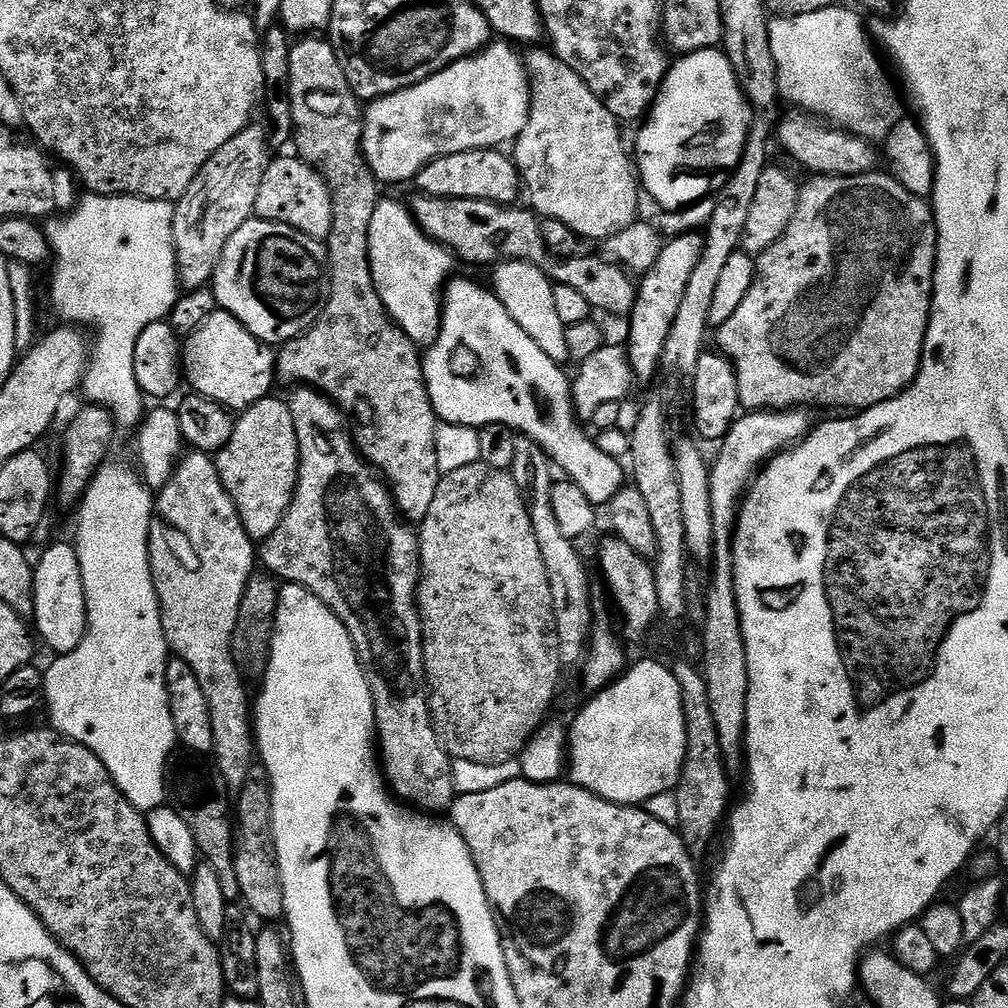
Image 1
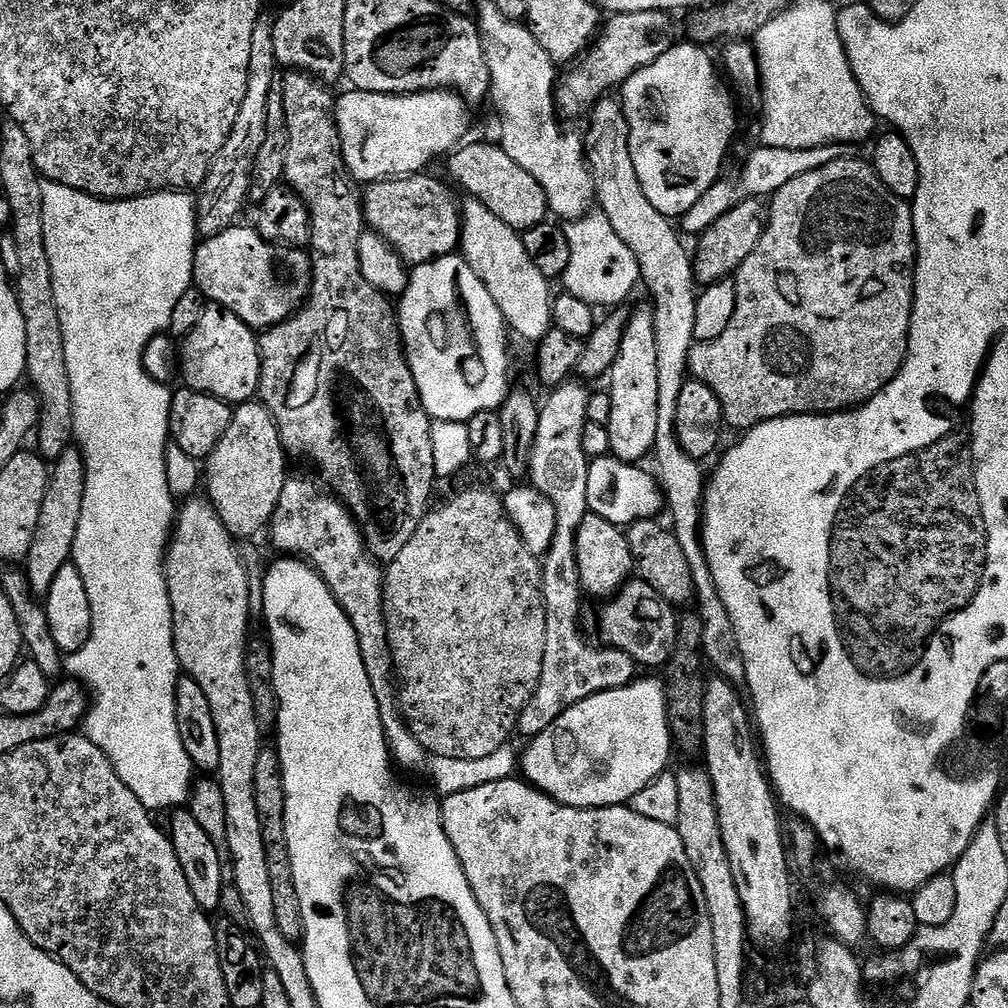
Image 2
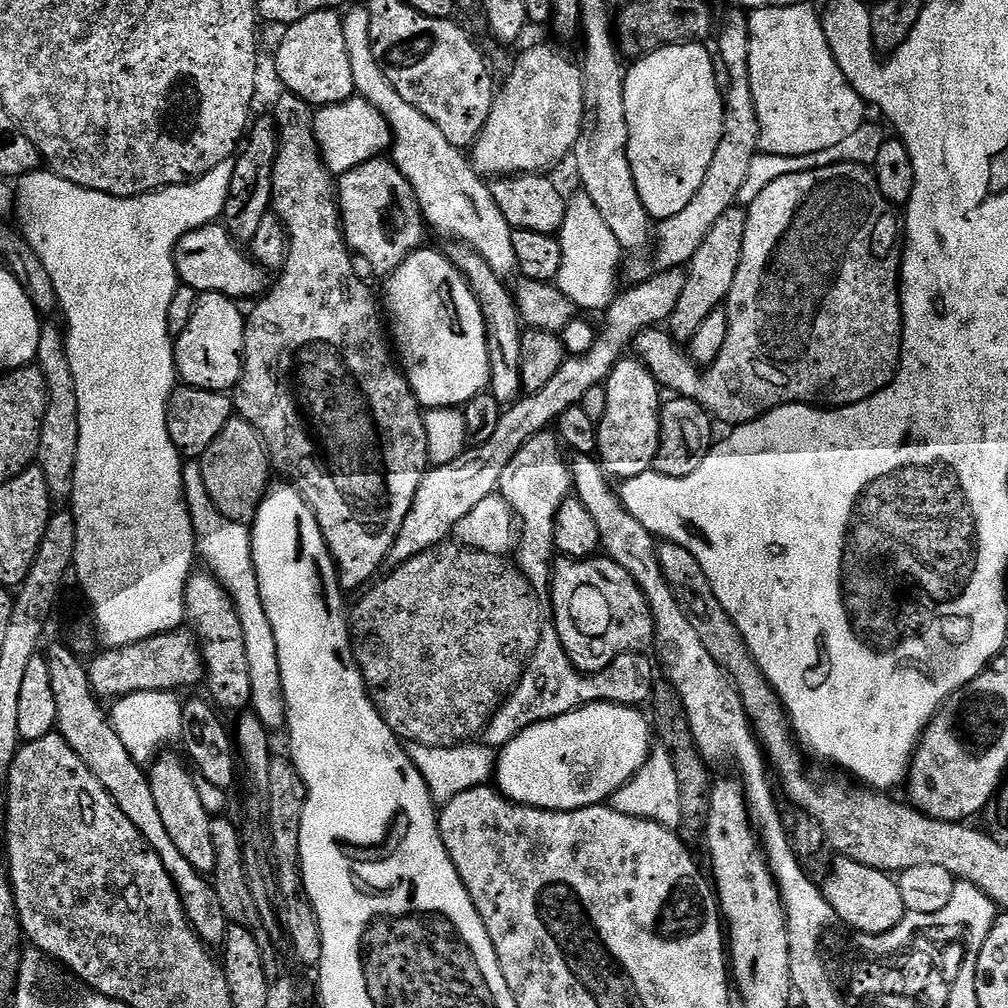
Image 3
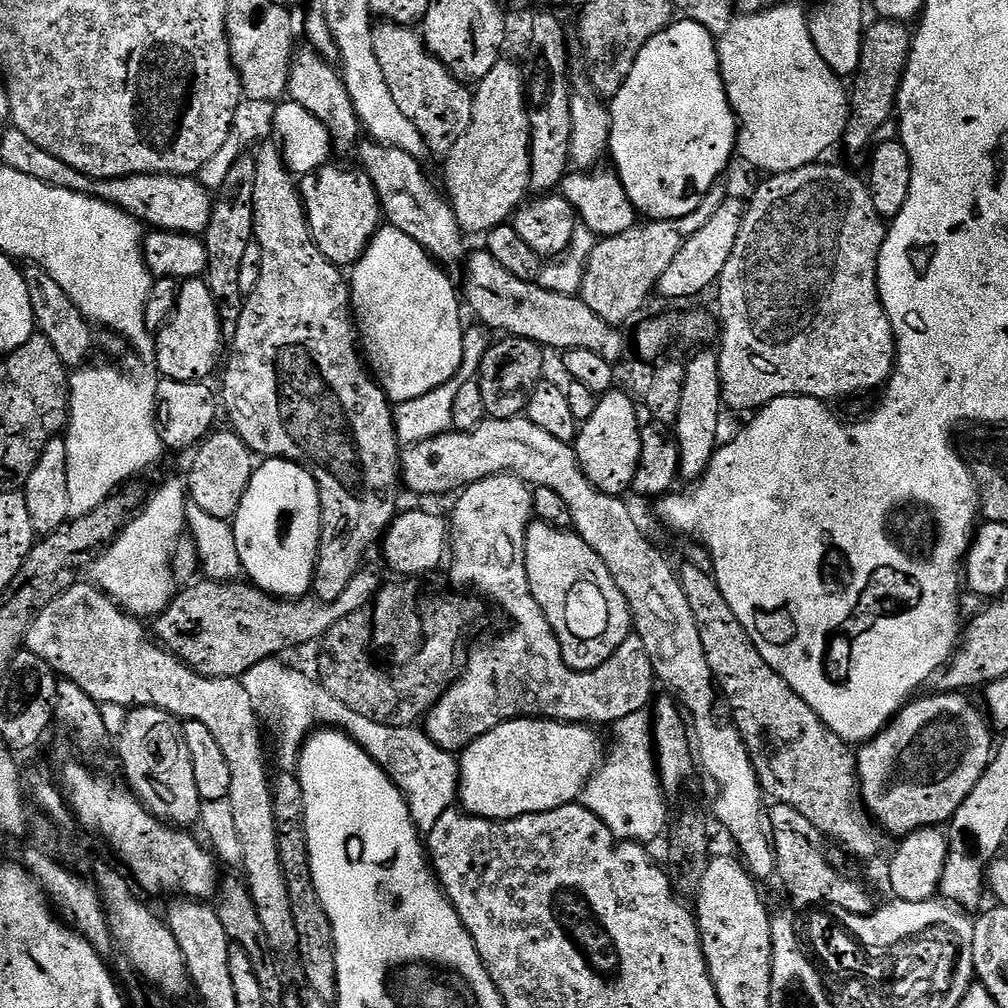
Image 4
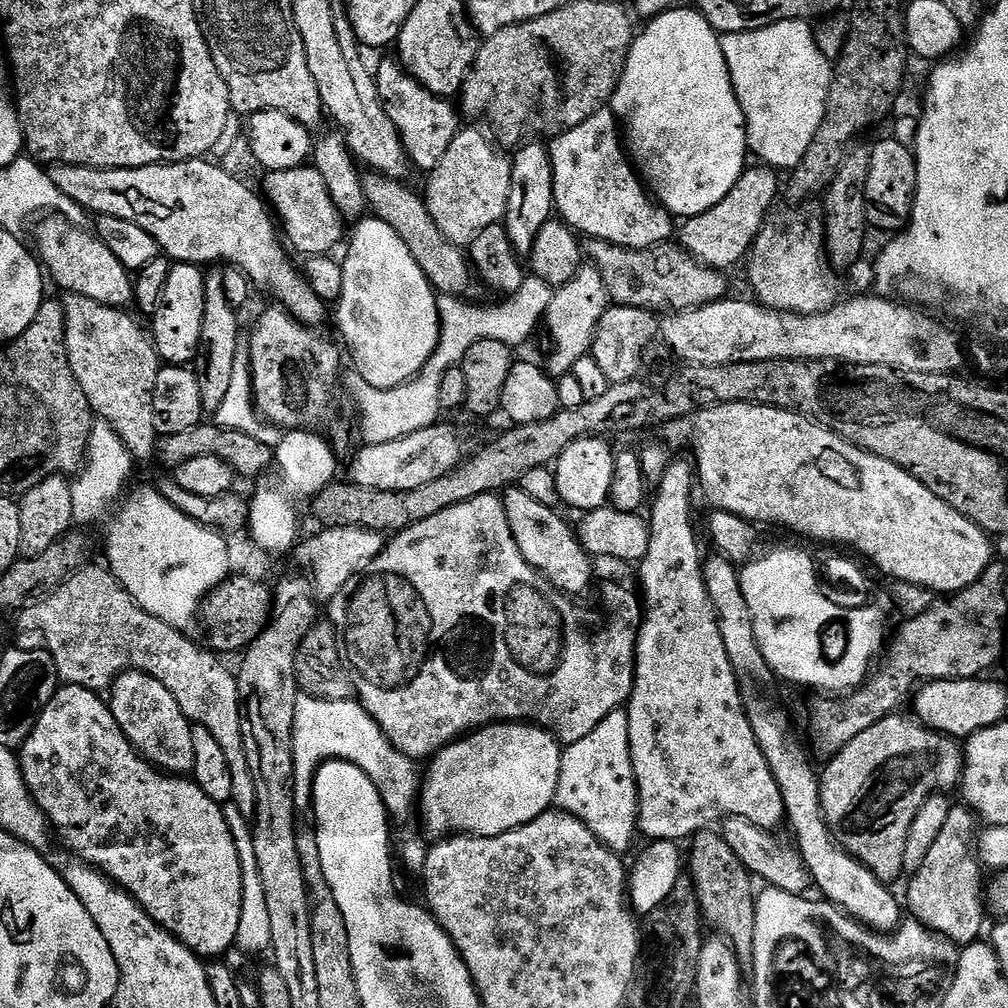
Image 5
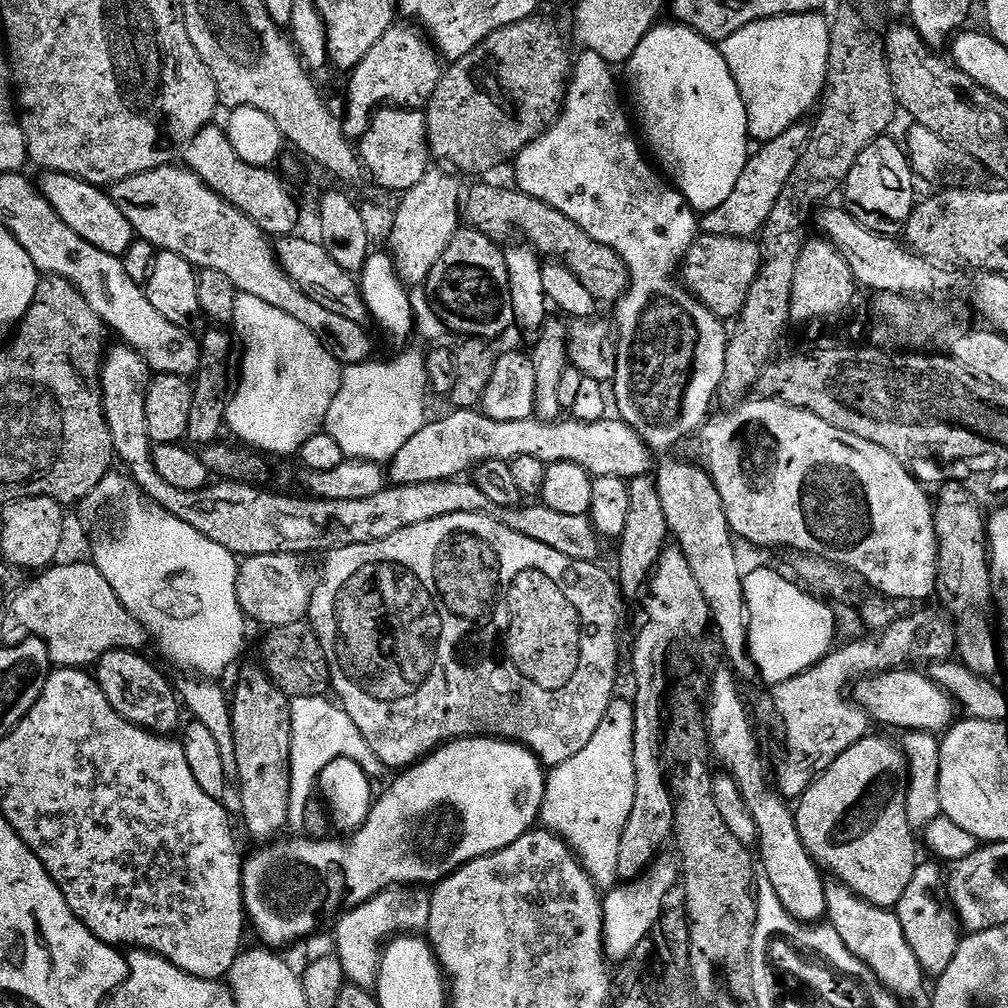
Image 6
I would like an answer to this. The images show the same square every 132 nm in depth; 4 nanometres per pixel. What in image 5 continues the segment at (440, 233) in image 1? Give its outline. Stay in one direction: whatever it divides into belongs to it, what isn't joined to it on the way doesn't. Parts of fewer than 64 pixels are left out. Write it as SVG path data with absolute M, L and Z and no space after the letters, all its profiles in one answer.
M301 166L290 170L278 170L268 172L265 177L263 195L266 197L275 219L282 225L282 232L287 243L289 245L292 243L304 255L304 258L335 253L335 248L340 243L340 247L345 243L346 221L334 206L334 202L330 198L330 190L326 190L326 182L323 180L322 174L318 174L316 168Z

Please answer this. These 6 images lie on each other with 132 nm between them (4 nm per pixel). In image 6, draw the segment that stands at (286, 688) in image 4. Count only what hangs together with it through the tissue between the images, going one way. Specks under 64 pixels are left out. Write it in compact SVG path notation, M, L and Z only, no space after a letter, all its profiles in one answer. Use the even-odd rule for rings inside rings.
M311 696L292 700L292 745L290 746L290 786L292 787L292 810L290 828L300 834L304 828L304 819L308 816L308 799L318 788L322 770L338 758L354 762L370 778L385 775L384 763L370 750L366 738L354 726L354 722L340 707L339 703L328 701L324 696ZM402 886L380 892L365 904L347 909L336 926L335 953L340 959L345 979L360 988L373 989L377 980L377 970L382 955L382 945L398 935L415 935L425 931L430 920L431 893L422 886Z

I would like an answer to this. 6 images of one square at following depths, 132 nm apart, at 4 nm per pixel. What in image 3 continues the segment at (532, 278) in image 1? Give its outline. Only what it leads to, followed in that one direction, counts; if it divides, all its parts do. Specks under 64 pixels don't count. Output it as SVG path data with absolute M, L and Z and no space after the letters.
M349 7L343 13L346 54L350 58L350 71L354 74L355 95L370 102L384 115L390 133L390 159L396 169L410 182L418 198L420 213L424 215L425 225L441 232L452 242L468 245L497 277L505 278L517 271L514 258L512 233L514 229L502 218L502 210L496 204L489 185L477 176L469 157L442 135L442 130L430 122L410 102L406 102L394 90L394 86L384 73L384 69L372 53L370 38L370 14L367 7Z

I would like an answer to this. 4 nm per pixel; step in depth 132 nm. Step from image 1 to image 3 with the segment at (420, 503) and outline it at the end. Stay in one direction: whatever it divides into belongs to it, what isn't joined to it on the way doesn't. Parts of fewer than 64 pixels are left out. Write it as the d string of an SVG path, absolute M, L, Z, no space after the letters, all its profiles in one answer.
M284 90L281 93L281 96L277 100L275 97L274 100L274 119L278 139L276 141L276 161L272 167L271 211L282 222L288 235L288 257L284 267L275 277L276 285L273 288L271 285L267 289L266 295L259 301L261 304L252 313L250 311L247 313L244 326L244 369L240 372L240 382L234 389L234 412L239 419L248 422L260 436L261 442L264 443L264 449L268 451L271 467L275 471L277 468L288 479L285 481L295 488L310 506L324 535L328 552L336 564L336 575L341 589L345 593L351 594L355 588L363 589L381 571L379 568L386 564L390 550L394 546L394 538L398 538L398 534L402 530L402 522L406 522L406 514L410 514L414 494L430 464L427 457L424 417L422 405L416 401L412 387L408 385L407 378L394 359L394 352L390 347L389 337L386 335L386 324L382 319L381 305L378 303L377 297L376 300L372 297L371 290L364 285L367 283L357 276L352 265L354 256L348 243L344 240L344 234L340 227L340 211L337 204L338 196L334 191L334 176L324 167L323 161L320 159L316 146L316 135L312 130L313 105L307 104L293 92Z

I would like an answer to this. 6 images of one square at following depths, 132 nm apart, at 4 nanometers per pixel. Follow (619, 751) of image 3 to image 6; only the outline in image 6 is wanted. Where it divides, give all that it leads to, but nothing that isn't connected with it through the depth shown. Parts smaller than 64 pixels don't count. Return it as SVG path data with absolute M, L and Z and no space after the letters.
M478 736L467 740L454 740L439 748L435 752L424 757L423 760L403 769L400 776L384 793L377 795L372 801L372 809L364 819L361 828L349 837L342 840L300 840L304 838L292 838L296 840L277 839L275 842L265 843L252 857L243 861L244 870L244 910L247 923L256 931L256 936L261 945L273 950L284 950L287 944L296 944L304 940L316 928L316 923L324 916L324 911L331 902L334 907L343 909L345 906L365 904L368 900L374 899L380 892L401 886L435 886L448 877L451 872L457 872L463 864L470 863L474 858L485 856L491 852L502 850L518 838L522 838L527 832L533 831L540 815L542 798L544 797L544 781L546 779L545 769L542 767L539 758L529 748L523 748L521 744L510 740L498 740L486 736Z

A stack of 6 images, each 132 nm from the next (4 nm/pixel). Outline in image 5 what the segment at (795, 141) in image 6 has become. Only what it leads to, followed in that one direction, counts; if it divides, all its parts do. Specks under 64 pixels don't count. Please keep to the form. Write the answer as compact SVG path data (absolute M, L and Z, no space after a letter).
M767 166L749 167L738 178L734 190L718 206L714 206L709 212L703 212L697 216L687 217L683 221L684 229L679 229L678 243L681 248L688 251L700 264L708 268L729 270L736 263L743 261L752 251L752 245L756 243L756 236L764 227L765 220L773 211L772 203L776 200L776 191L781 191L782 180L775 171Z

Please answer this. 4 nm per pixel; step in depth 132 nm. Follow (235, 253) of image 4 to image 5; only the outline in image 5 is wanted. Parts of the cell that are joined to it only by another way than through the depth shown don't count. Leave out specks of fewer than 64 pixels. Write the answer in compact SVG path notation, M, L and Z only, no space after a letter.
M212 266L204 273L206 286L206 307L202 309L202 338L198 355L194 361L194 371L198 378L200 401L205 413L215 414L218 406L222 406L226 394L230 391L230 381L234 375L234 358L238 354L238 346L242 342L240 336L240 320L237 309L230 306L226 298L226 290L222 287L223 271Z

